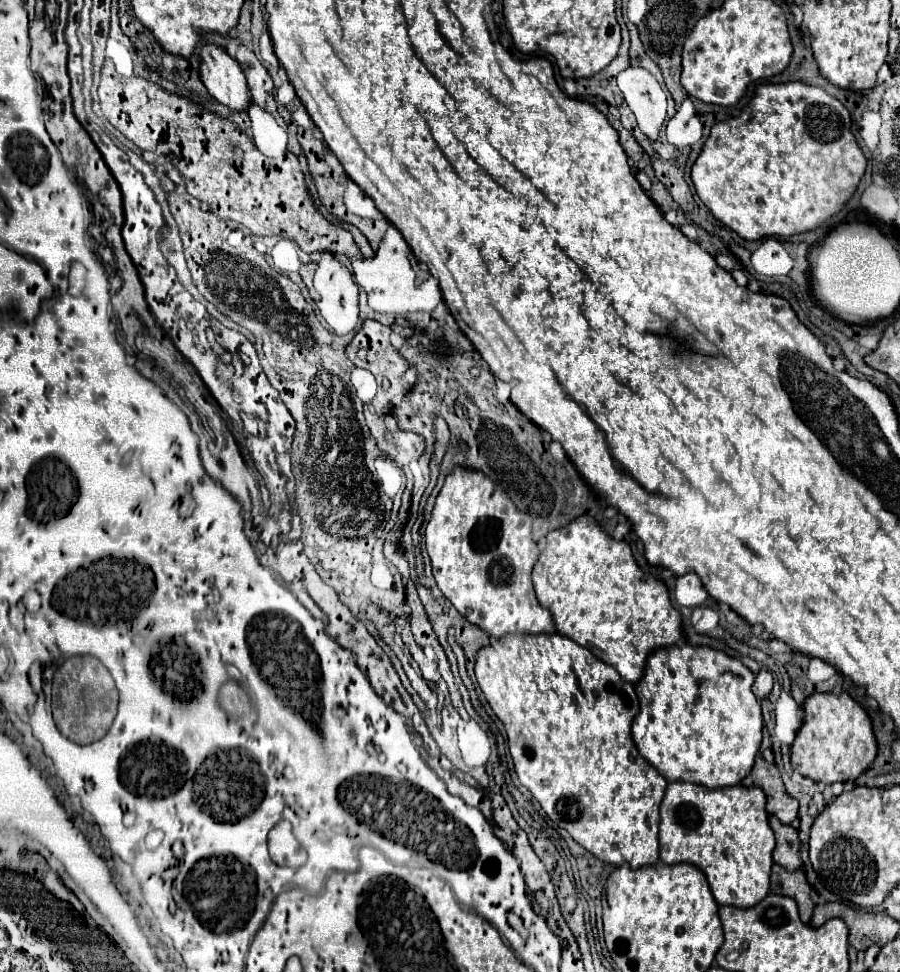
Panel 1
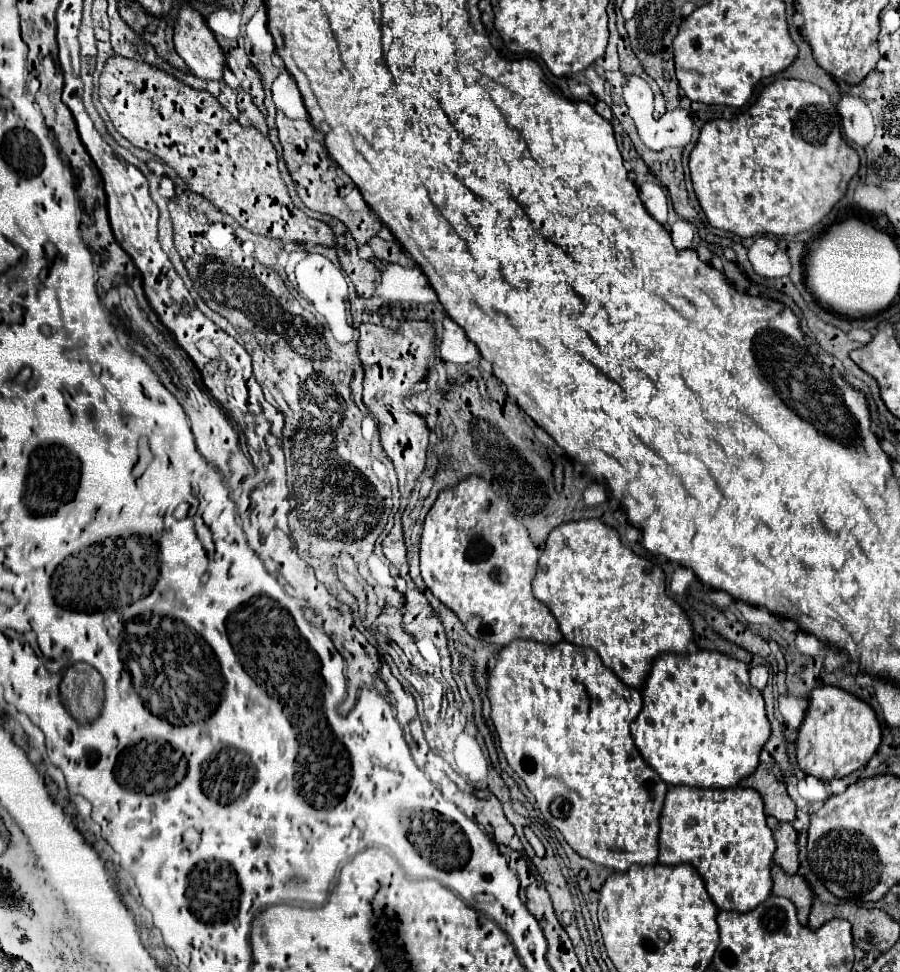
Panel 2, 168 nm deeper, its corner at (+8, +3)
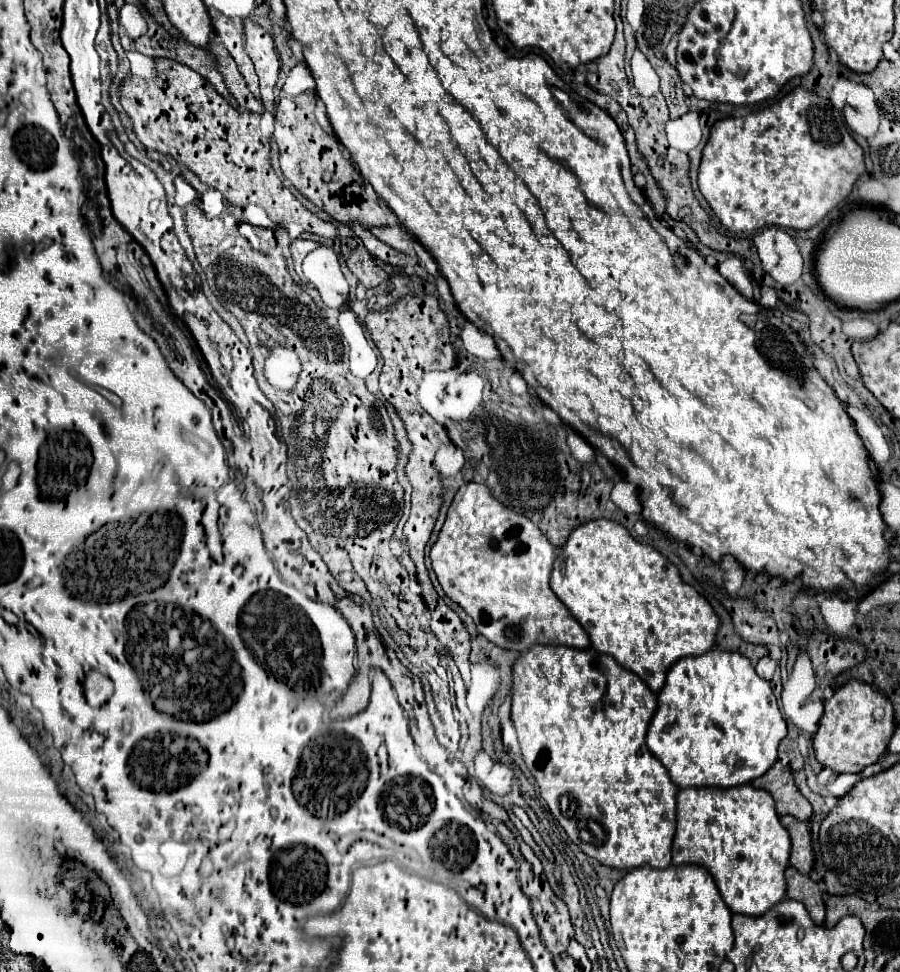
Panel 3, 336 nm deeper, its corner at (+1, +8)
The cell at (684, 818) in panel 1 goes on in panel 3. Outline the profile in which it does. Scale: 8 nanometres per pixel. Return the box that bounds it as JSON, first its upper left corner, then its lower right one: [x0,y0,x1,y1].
[672,787,790,915]

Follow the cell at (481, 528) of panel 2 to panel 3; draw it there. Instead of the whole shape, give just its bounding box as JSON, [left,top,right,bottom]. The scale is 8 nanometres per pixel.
[430,481,590,653]

